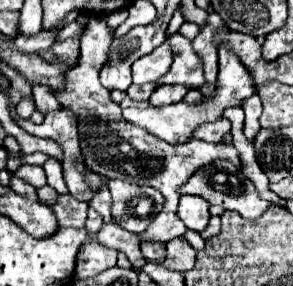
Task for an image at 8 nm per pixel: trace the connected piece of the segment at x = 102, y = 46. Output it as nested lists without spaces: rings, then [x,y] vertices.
[[[91,16],[87,30],[81,38],[81,60],[79,64],[65,74],[65,88],[55,90],[63,108],[71,110],[79,118],[79,140],[85,164],[107,178],[127,180],[131,184],[153,186],[165,196],[165,212],[161,212],[151,226],[141,234],[141,240],[149,242],[169,242],[187,232],[187,226],[177,216],[179,192],[177,188],[187,182],[187,178],[197,172],[201,166],[211,164],[217,158],[231,160],[239,166],[239,154],[231,144],[209,144],[201,140],[189,140],[185,144],[167,144],[155,136],[151,136],[145,128],[127,124],[121,116],[119,104],[111,102],[109,90],[105,90],[99,82],[99,70],[107,62],[109,44],[113,40],[113,28],[109,28],[105,16]]]

